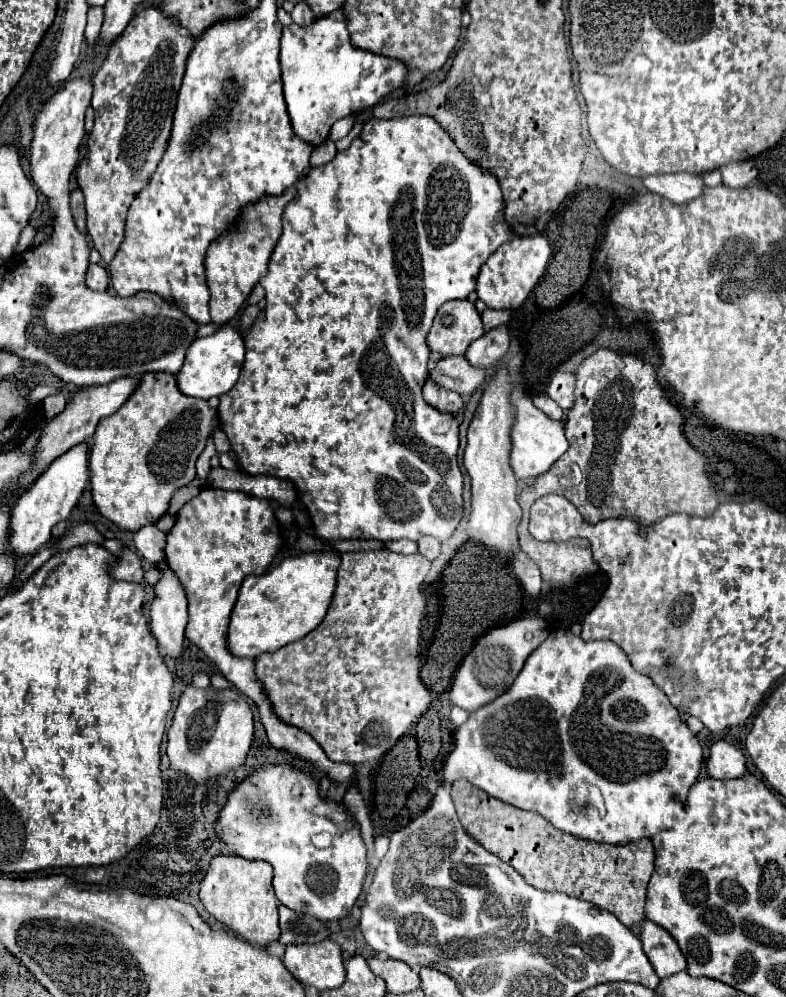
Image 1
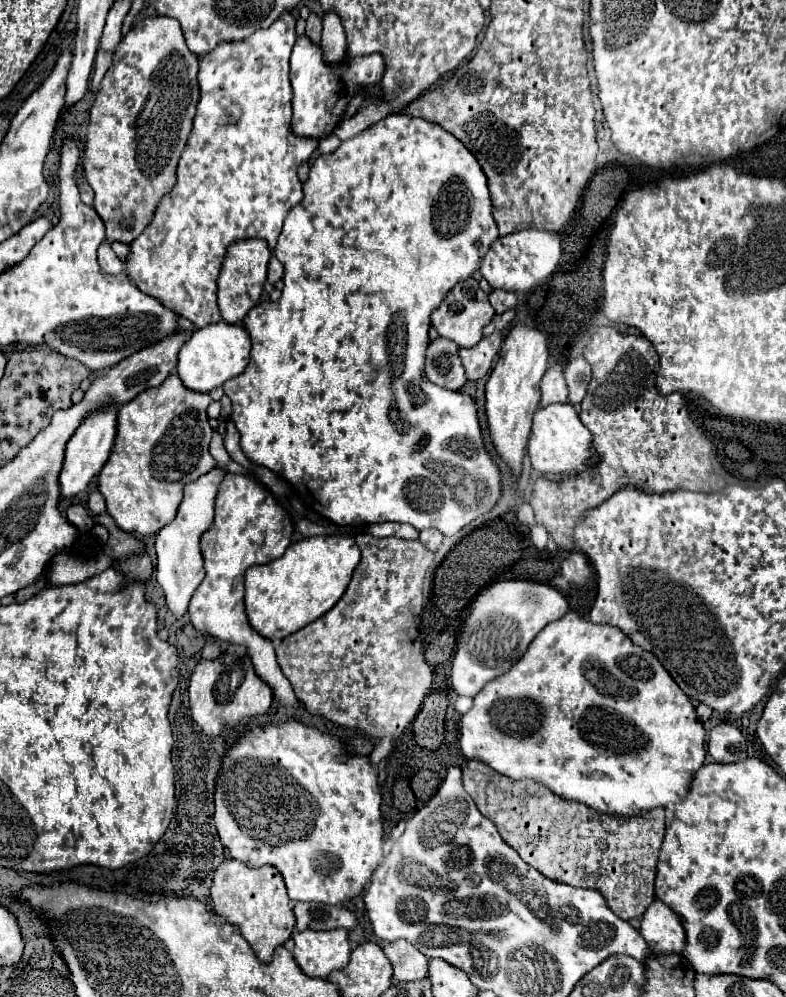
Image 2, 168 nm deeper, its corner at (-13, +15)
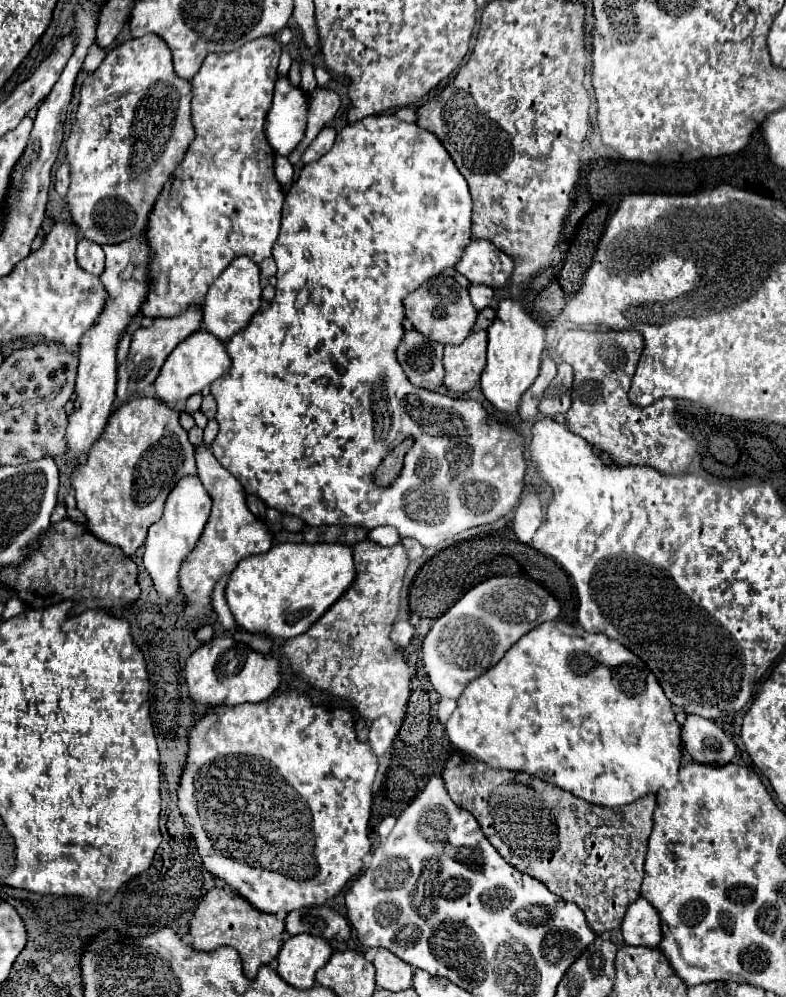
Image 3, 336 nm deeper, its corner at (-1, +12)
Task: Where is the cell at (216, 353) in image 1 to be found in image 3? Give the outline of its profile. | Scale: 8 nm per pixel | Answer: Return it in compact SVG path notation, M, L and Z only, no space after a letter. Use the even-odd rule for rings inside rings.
M199 329L193 335L189 335L189 339L181 341L179 347L173 351L173 355L169 355L169 359L165 361L165 367L161 367L161 371L155 379L157 397L163 403L183 403L191 395L201 393L203 387L211 385L221 375L225 375L225 371L229 371L229 367L231 367L231 359L229 359L229 353L227 353L223 341L217 341L215 335L211 335L205 329Z

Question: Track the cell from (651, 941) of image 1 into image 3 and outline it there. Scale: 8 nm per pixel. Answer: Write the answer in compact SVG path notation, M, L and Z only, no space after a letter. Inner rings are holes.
M643 897L631 903L621 923L621 933L627 945L657 949L661 945L661 923L655 907L651 907Z

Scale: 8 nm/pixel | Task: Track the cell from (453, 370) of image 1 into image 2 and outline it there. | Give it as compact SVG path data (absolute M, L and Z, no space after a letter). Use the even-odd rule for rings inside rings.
M493 332L491 336L485 336L477 346L459 350L459 358L463 360L467 380L479 380L489 372L493 358L501 348L501 340L503 336L499 336L499 332Z

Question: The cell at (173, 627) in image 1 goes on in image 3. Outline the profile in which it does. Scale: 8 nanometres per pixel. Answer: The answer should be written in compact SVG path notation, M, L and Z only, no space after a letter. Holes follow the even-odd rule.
M191 475L191 477L183 477L173 487L173 491L167 497L161 521L157 521L149 527L147 539L145 539L143 565L149 571L149 575L153 579L153 587L157 589L159 597L163 597L165 601L175 599L177 593L181 591L181 587L179 587L181 563L185 561L189 551L193 551L193 547L197 545L197 541L205 529L205 523L209 519L209 513L211 513L211 499L209 499L203 483L199 481L199 477Z

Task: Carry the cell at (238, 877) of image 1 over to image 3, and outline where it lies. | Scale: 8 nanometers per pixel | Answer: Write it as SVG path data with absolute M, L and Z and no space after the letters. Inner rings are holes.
M213 887L207 891L203 901L199 903L193 919L191 919L191 935L193 935L193 947L197 951L213 951L221 945L231 945L239 951L243 959L243 971L249 979L257 975L257 969L261 965L267 965L273 957L277 957L281 947L281 933L283 933L283 921L277 919L273 913L255 911L255 907L241 895Z

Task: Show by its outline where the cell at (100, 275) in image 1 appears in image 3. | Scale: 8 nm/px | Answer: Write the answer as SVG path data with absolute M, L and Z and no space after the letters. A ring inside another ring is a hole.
M81 239L79 245L77 245L77 263L85 271L89 271L93 275L101 275L103 267L105 267L103 249L89 239Z

